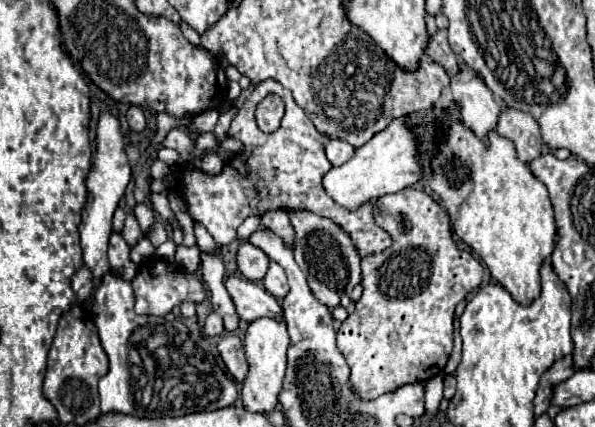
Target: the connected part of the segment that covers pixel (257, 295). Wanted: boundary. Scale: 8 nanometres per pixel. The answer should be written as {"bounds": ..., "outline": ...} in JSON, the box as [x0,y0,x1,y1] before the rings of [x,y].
{"bounds":[225,275,283,323],"outline":[[[231,275],[225,279],[225,287],[235,303],[237,315],[243,321],[251,323],[259,317],[273,317],[279,321],[283,319],[283,311],[281,311],[277,299],[269,291],[259,287],[257,283]]]}

